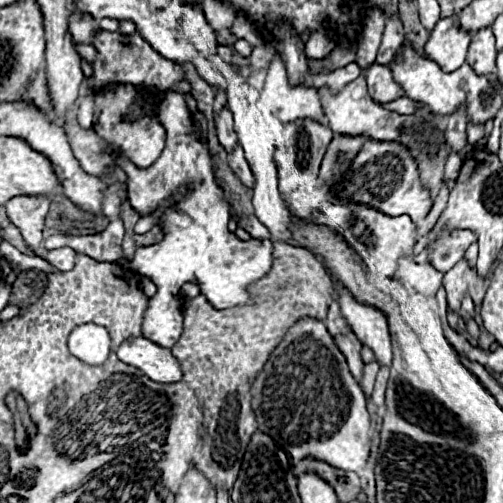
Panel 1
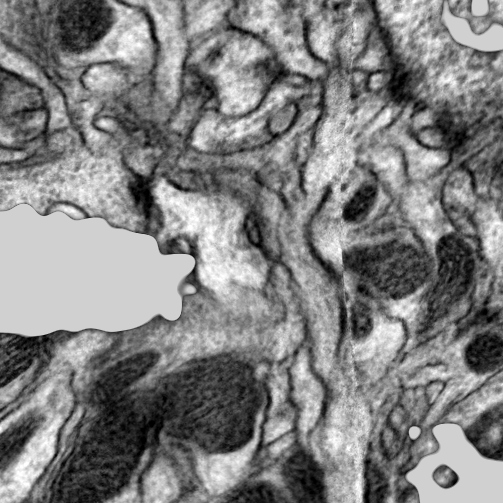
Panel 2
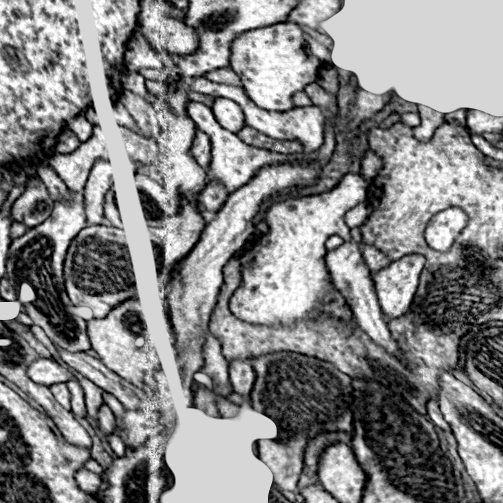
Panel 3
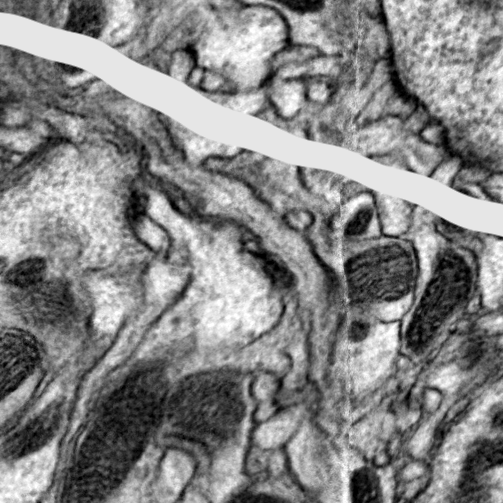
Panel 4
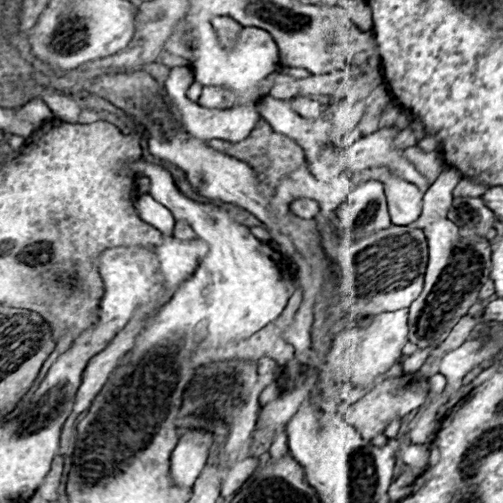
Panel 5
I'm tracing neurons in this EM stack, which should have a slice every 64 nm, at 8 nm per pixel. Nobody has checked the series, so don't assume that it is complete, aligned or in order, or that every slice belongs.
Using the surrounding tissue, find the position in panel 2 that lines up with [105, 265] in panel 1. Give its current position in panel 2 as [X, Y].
[128, 173]

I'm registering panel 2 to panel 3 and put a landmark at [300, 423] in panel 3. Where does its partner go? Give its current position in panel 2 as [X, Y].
[212, 429]

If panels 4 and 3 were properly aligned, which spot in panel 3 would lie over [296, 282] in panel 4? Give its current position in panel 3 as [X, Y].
[216, 274]

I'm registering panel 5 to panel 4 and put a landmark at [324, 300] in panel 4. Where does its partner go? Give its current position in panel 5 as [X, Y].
[329, 294]

